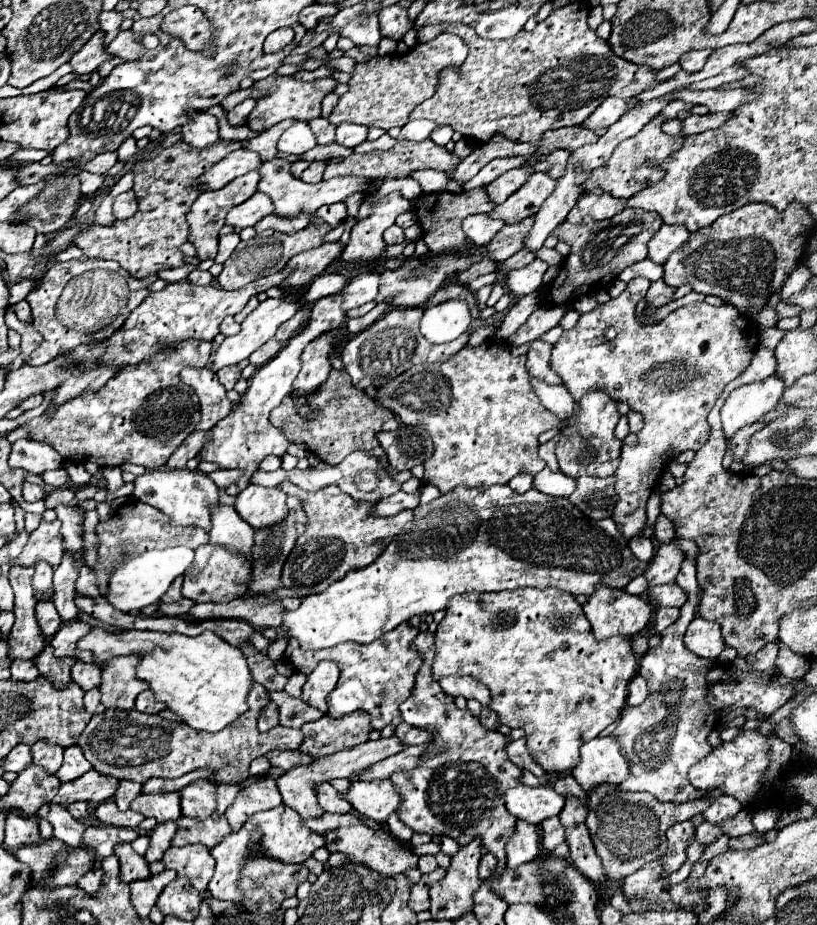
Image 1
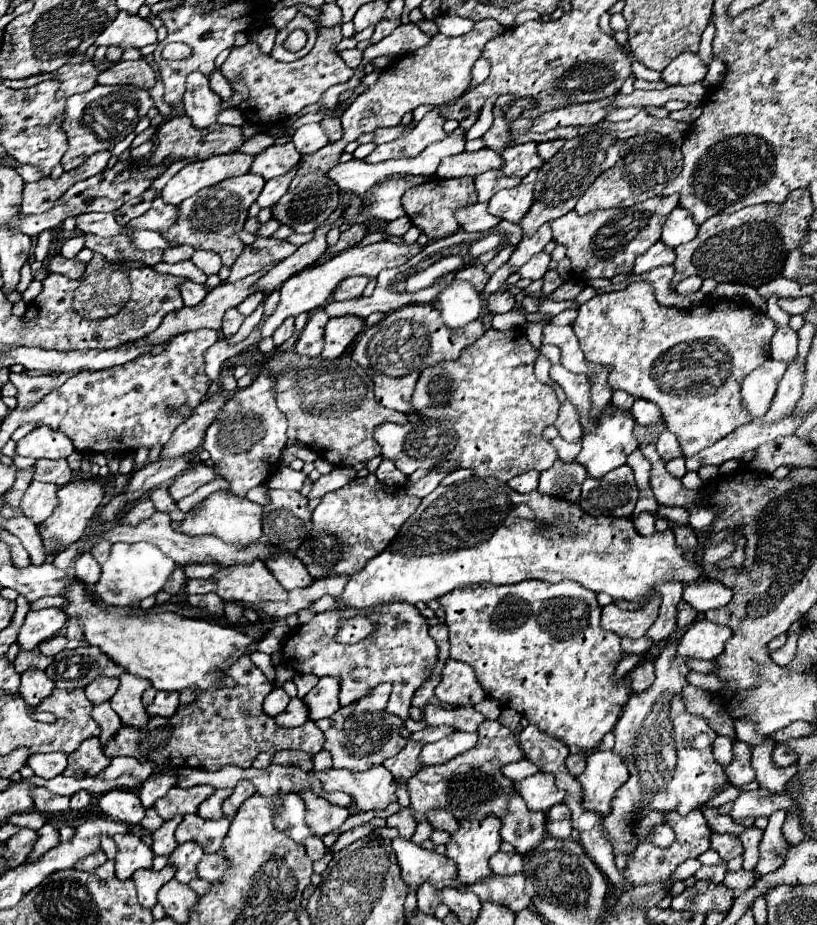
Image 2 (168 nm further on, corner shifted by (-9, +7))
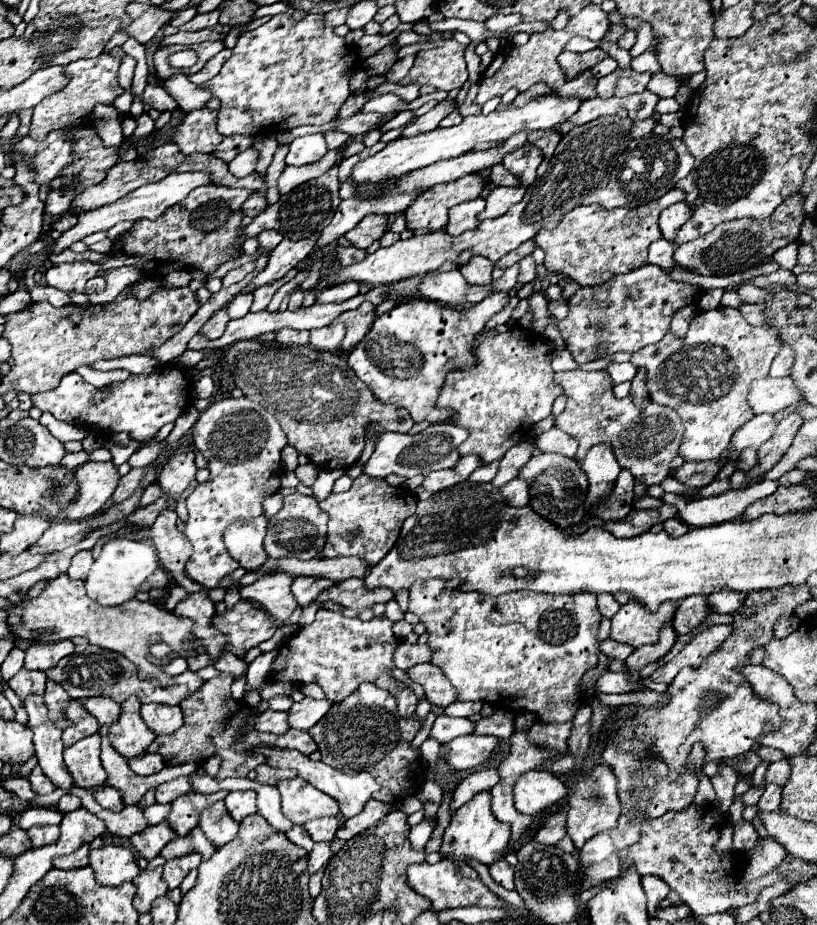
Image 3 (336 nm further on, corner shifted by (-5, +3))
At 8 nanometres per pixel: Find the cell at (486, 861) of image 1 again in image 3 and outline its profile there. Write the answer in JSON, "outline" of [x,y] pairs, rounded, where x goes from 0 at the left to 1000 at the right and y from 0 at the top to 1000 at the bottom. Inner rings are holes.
{"outline":[[[616,928],[608,930],[608,932],[603,932],[603,934],[599,936],[599,943],[601,943],[601,949],[603,949],[611,958],[616,958],[616,960],[621,960],[621,962],[628,962],[628,960],[630,960],[630,956],[628,956],[628,945],[630,945],[630,941],[628,941],[628,936],[623,936]]]}

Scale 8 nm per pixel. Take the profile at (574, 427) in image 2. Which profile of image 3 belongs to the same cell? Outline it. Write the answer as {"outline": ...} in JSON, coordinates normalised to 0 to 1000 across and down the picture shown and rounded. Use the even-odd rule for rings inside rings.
{"outline":[[[677,461],[672,467],[665,467],[655,474],[655,484],[667,491],[689,491],[694,495],[701,495],[706,486],[706,478],[704,474],[689,469],[684,463]]]}

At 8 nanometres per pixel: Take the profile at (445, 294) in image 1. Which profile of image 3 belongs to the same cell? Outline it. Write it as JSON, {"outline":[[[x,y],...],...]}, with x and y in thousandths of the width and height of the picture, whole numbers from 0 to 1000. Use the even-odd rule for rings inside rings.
{"outline":[[[581,277],[576,281],[576,285],[572,285],[572,288],[564,290],[564,296],[569,298],[569,303],[574,307],[594,309],[601,307],[605,290],[606,285],[601,281],[589,279],[589,277]]]}

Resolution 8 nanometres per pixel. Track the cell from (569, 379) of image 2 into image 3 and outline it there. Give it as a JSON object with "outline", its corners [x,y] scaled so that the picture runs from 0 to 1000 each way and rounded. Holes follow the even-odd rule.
{"outline":[[[696,400],[682,402],[679,413],[689,417],[694,428],[692,443],[679,452],[679,461],[709,478],[704,499],[714,497],[728,480],[753,480],[755,478],[755,499],[760,506],[772,508],[777,519],[785,519],[789,525],[809,523],[821,510],[821,497],[831,491],[831,480],[836,474],[834,452],[816,439],[802,437],[794,430],[785,439],[777,439],[772,428],[753,430],[748,406],[741,400],[716,402]]]}

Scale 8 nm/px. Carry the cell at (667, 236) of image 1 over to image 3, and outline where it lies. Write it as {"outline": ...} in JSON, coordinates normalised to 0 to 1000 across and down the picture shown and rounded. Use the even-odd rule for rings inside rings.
{"outline":[[[831,218],[831,221],[821,221],[819,225],[814,225],[809,229],[809,236],[807,236],[807,244],[809,244],[809,251],[812,251],[812,257],[816,259],[824,259],[826,251],[831,249],[831,244],[836,244],[836,240],[841,240],[846,236],[848,227],[841,218]]]}

